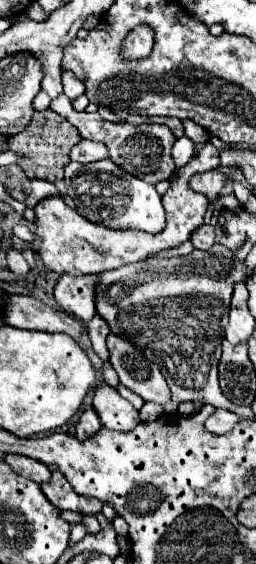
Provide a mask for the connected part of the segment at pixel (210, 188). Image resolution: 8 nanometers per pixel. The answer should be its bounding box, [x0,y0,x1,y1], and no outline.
[191,168,229,224]

